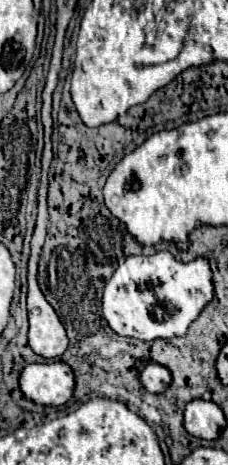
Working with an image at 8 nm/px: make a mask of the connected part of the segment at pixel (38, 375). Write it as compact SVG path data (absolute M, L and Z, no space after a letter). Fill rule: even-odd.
M64 361L32 363L20 375L20 389L38 405L64 405L74 391L74 373Z

